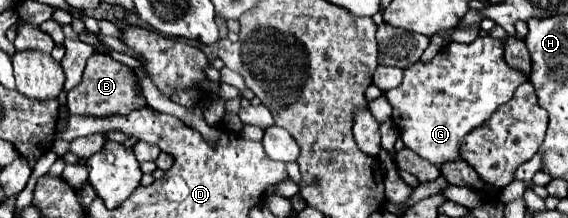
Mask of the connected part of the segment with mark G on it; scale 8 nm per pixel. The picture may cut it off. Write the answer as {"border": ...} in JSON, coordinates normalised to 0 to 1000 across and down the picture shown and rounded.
{"border":[[[843,165],[829,202],[794,193],[755,294],[727,294],[713,321],[706,394],[678,422],[678,450],[692,486],[688,550],[713,670],[773,761],[812,725],[815,633],[850,578],[882,477],[900,459],[921,376],[924,349],[893,312],[882,183]]]}

